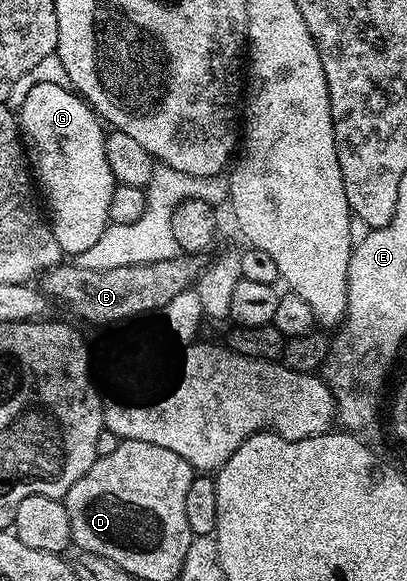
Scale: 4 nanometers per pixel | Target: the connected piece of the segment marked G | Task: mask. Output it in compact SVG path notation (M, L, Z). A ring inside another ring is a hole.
M39 82L26 92L26 100L22 100L18 125L39 193L41 190L48 201L52 235L58 240L61 255L75 256L86 252L86 248L92 247L110 225L110 196L118 185L110 172L110 164L106 164L106 130L101 119L68 86Z

